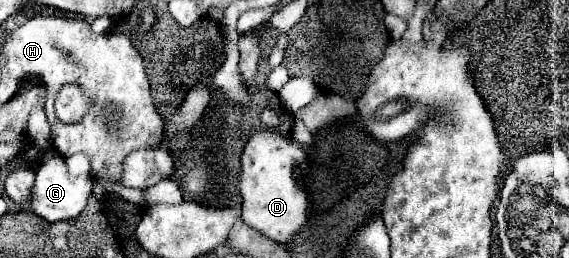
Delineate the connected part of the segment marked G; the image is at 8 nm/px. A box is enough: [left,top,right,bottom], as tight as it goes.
[19,152,91,222]

